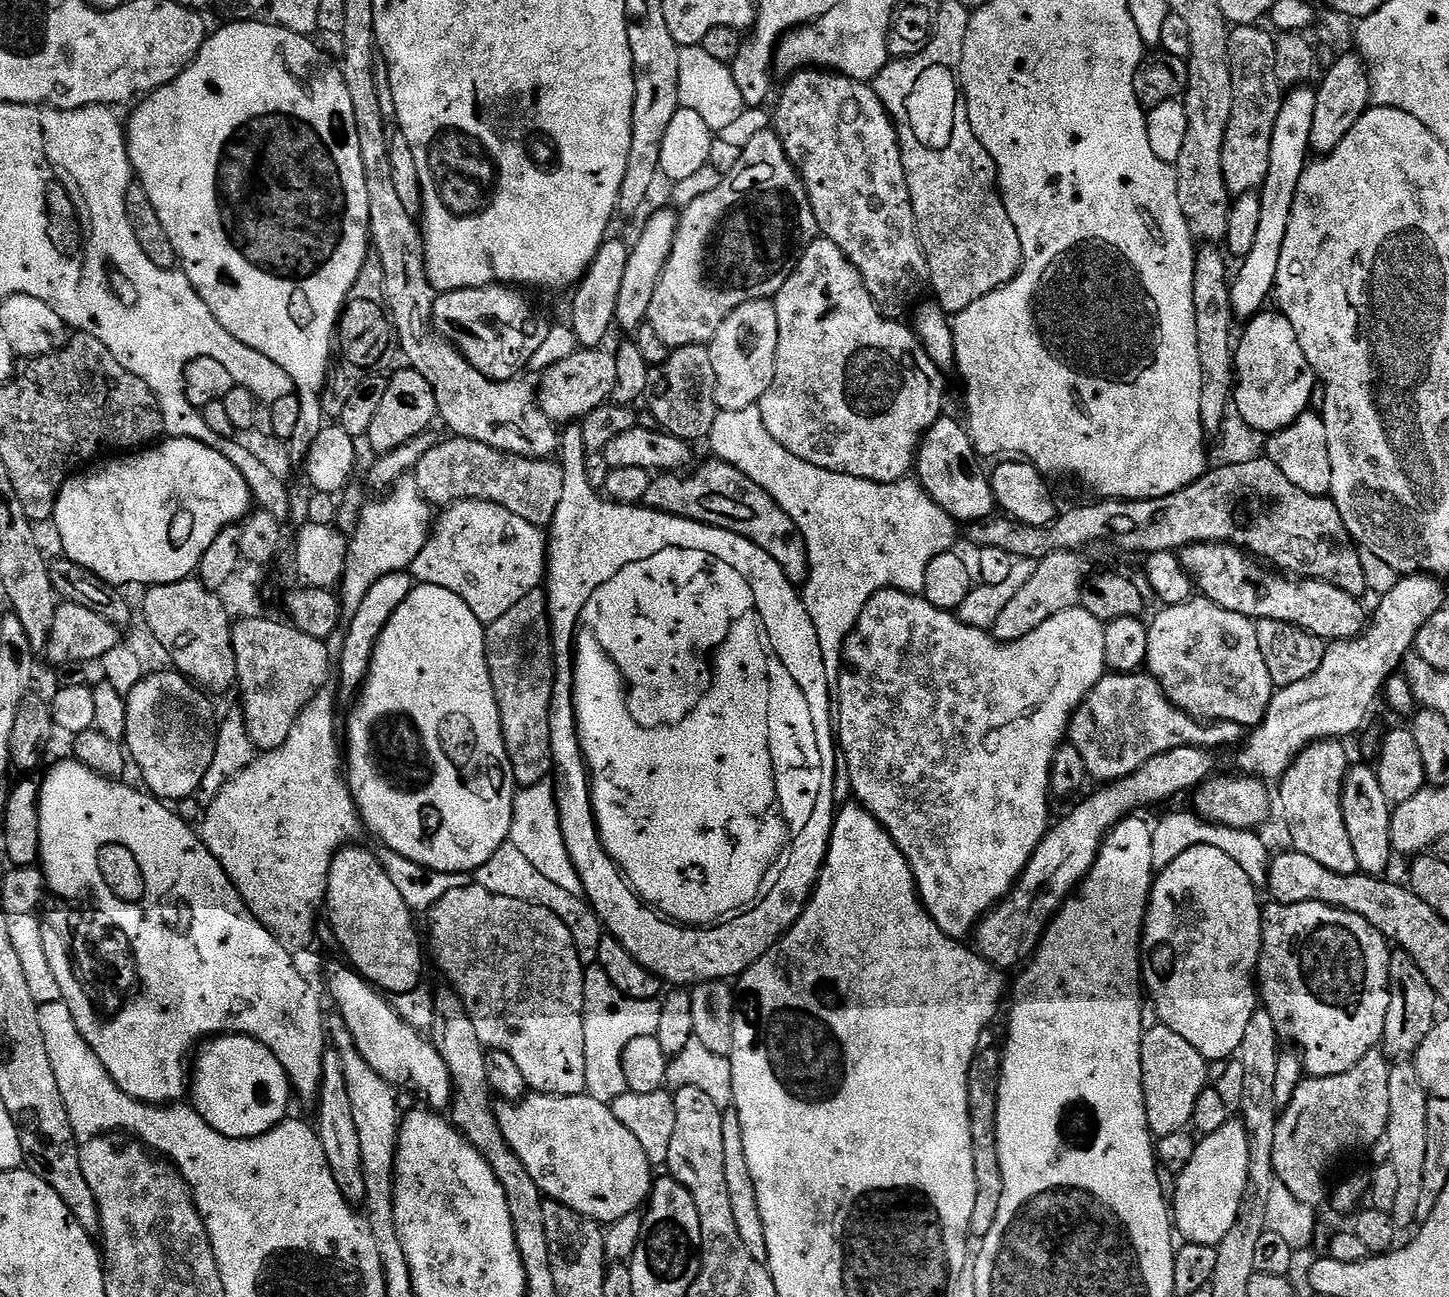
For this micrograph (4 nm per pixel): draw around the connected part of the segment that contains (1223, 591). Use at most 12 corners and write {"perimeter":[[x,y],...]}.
{"perimeter":[[1191,544],[1199,595],[1325,642],[1366,627],[1355,596],[1289,578],[1235,544]]}

